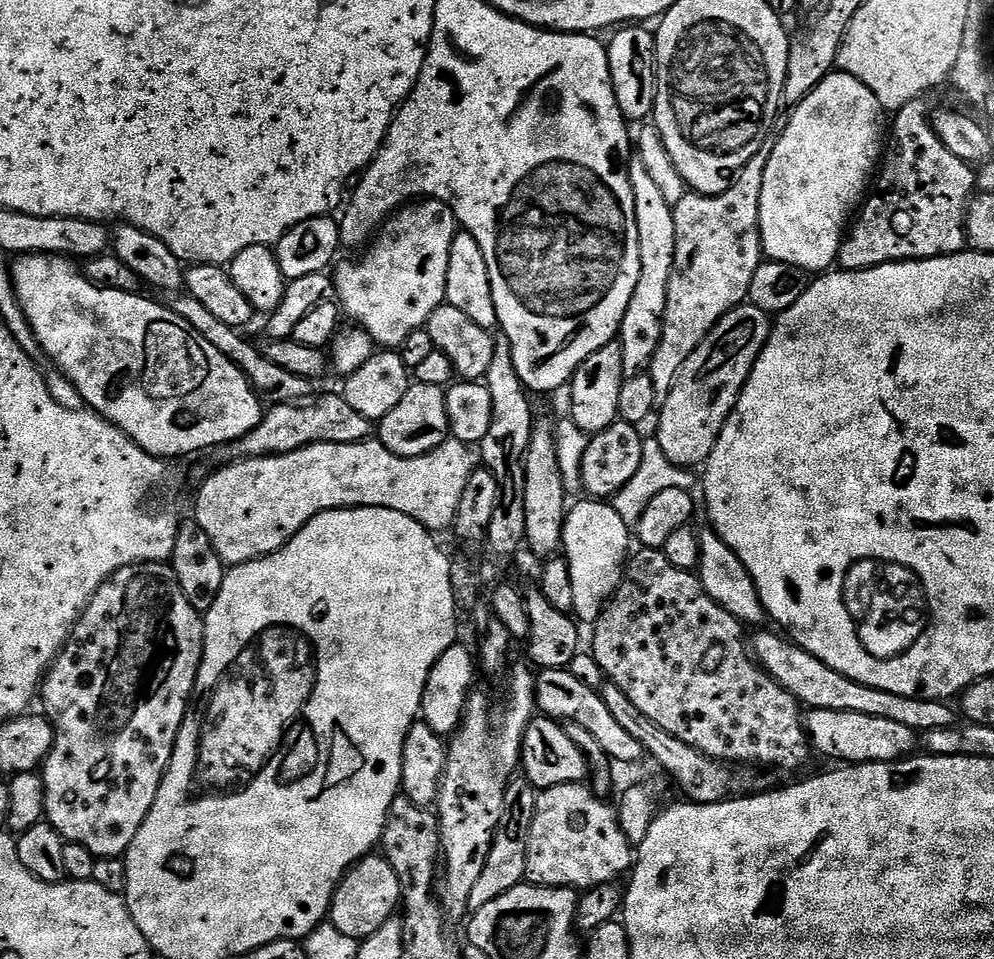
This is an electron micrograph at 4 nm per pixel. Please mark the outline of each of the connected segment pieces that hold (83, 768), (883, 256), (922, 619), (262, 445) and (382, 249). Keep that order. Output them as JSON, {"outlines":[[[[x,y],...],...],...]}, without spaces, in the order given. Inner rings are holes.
{"outlines":[[[[171,563],[131,564],[118,570],[94,594],[94,598],[86,606],[86,610],[76,623],[71,641],[65,644],[55,662],[50,665],[38,693],[44,699],[43,715],[49,717],[52,727],[56,729],[56,741],[42,765],[44,789],[46,790],[46,806],[44,815],[47,823],[58,830],[65,842],[86,846],[97,858],[102,856],[123,857],[128,851],[130,842],[134,842],[134,834],[138,834],[138,826],[146,822],[146,814],[150,814],[150,806],[154,806],[154,798],[158,794],[158,786],[166,774],[166,766],[170,766],[170,754],[174,754],[174,742],[178,738],[178,730],[184,721],[184,715],[190,710],[188,699],[196,692],[196,675],[202,662],[204,649],[204,621],[201,613],[186,598],[182,586],[176,577]]],[[[923,99],[912,100],[895,113],[893,124],[891,121],[890,143],[874,191],[840,245],[838,264],[843,271],[857,272],[900,260],[929,260],[965,251],[968,206],[977,191],[976,172],[973,165],[954,158],[942,146],[932,128],[929,105],[924,103]]],[[[861,560],[848,571],[846,581],[848,613],[856,623],[856,633],[862,646],[874,658],[893,660],[900,656],[924,633],[926,627],[926,597],[920,579],[903,564],[885,564],[878,560]],[[912,604],[912,612],[903,612]]],[[[343,395],[324,396],[313,399],[303,404],[274,404],[265,411],[264,416],[241,440],[236,440],[223,449],[224,460],[235,462],[238,460],[253,460],[259,456],[281,456],[287,452],[293,452],[299,448],[305,448],[311,444],[360,444],[373,435],[373,421],[368,420],[363,414],[358,414],[350,402],[344,400]]],[[[431,198],[409,203],[388,217],[384,227],[367,245],[364,257],[357,264],[337,263],[334,268],[334,296],[343,315],[353,325],[370,334],[373,345],[396,350],[414,330],[425,327],[434,310],[445,303],[446,274],[450,266],[450,246],[458,231],[456,215],[440,200]]]]}

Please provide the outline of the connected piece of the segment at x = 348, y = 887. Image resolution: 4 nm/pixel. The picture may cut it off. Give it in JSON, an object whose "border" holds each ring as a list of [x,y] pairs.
{"border":[[[369,854],[341,878],[332,899],[330,922],[335,928],[342,930],[342,934],[359,942],[374,934],[374,930],[379,930],[382,922],[397,915],[401,904],[398,874],[394,874],[390,862],[383,855]]]}

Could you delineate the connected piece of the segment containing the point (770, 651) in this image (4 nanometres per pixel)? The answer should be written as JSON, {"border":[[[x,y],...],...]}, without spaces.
{"border":[[[760,632],[753,640],[751,637],[751,655],[768,675],[774,677],[795,700],[800,701],[801,705],[809,709],[850,710],[854,714],[874,714],[874,718],[891,718],[893,722],[898,722],[902,726],[910,726],[910,730],[914,730],[917,734],[930,730],[942,730],[958,722],[957,713],[951,703],[943,700],[906,698],[902,694],[890,694],[886,690],[859,684],[838,674],[838,670],[826,666],[804,648],[793,644],[791,639],[780,636],[775,636],[772,632]]]}

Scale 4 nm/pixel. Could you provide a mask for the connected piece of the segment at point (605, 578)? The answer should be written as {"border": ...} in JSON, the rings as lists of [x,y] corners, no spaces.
{"border":[[[600,498],[583,499],[567,509],[562,556],[570,566],[570,582],[574,582],[575,615],[581,625],[592,626],[604,613],[604,605],[624,583],[624,570],[630,556],[630,526],[611,503]]]}

